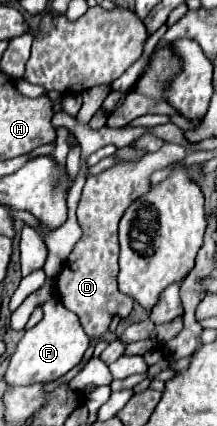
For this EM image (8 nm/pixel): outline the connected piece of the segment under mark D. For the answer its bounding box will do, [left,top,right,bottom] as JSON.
[54,142,186,337]

